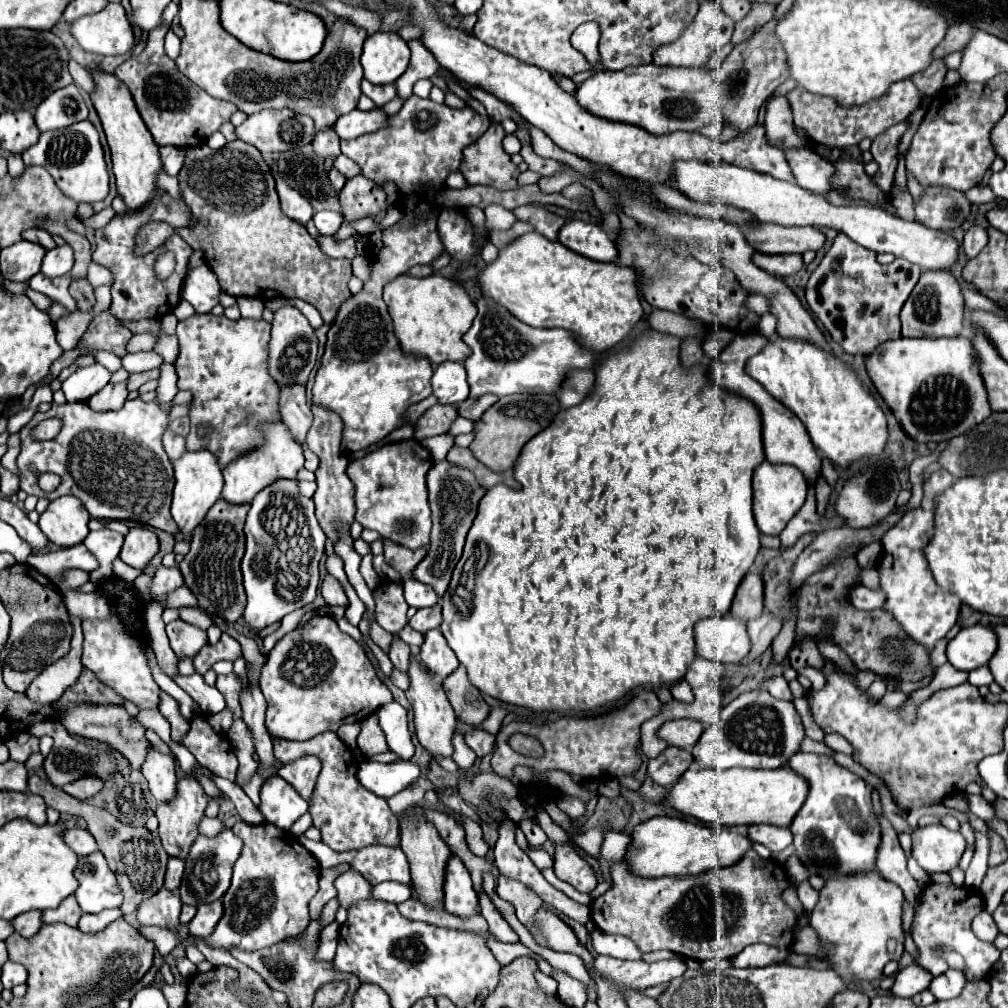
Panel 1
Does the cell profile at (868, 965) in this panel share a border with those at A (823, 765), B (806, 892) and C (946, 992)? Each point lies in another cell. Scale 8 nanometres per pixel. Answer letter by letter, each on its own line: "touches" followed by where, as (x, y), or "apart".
A: touches (850, 875)
B: touches (816, 904)
C: apart

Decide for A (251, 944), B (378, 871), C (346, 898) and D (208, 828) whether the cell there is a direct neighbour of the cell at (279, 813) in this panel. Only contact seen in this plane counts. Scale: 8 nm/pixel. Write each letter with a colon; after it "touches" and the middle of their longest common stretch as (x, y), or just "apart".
A: touches (276, 826)
B: apart
C: apart
D: apart

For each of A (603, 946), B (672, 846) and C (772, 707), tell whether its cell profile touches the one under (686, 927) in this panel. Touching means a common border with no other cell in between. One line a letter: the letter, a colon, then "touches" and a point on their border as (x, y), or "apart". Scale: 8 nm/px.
A: touches (624, 935)
B: touches (683, 875)
C: apart

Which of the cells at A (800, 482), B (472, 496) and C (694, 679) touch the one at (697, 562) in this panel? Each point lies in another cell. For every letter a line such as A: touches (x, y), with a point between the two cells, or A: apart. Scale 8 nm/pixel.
A: touches (752, 497)
B: touches (464, 544)
C: touches (687, 666)

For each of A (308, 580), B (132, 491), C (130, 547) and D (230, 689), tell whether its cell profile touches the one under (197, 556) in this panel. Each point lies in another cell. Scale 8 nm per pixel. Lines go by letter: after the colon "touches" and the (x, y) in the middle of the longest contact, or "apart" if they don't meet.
A: touches (241, 561)
B: apart
C: apart
D: apart

